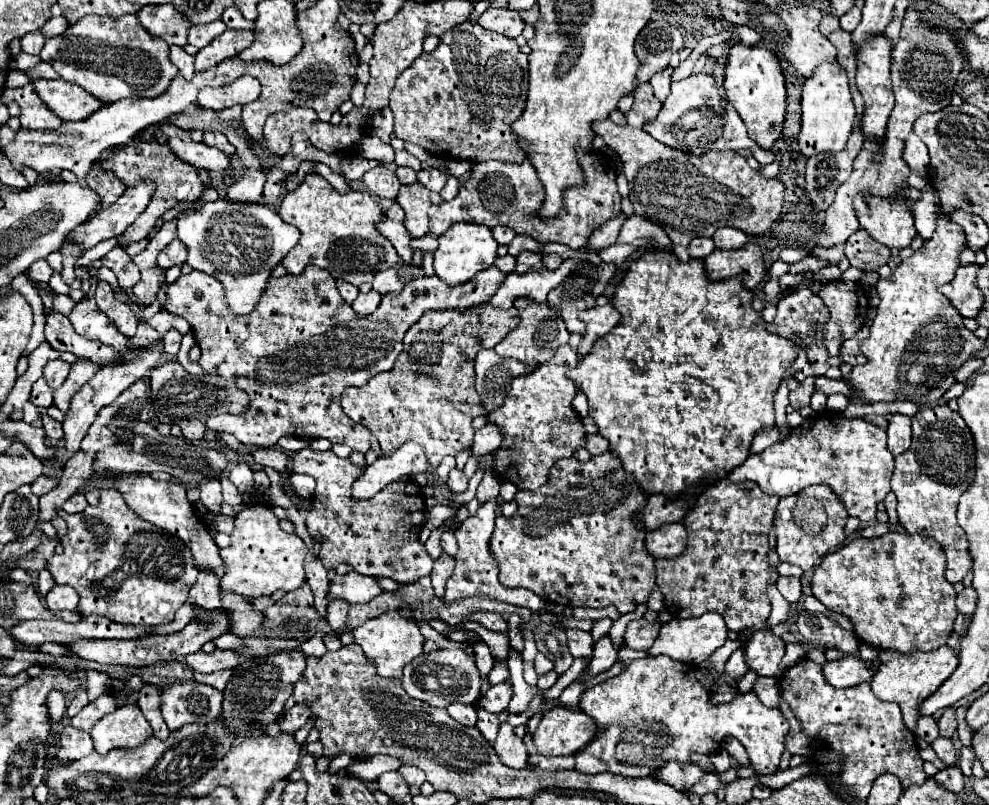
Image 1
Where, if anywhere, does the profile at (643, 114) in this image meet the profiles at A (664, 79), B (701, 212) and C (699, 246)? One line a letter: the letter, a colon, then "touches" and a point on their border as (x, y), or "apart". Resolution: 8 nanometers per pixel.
A: touches (654, 92)
B: touches (634, 126)
C: apart

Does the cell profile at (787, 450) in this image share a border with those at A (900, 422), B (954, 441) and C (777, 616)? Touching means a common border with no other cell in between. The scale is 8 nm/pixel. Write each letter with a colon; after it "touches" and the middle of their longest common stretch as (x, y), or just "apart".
A: touches (887, 445)
B: touches (892, 474)
C: apart

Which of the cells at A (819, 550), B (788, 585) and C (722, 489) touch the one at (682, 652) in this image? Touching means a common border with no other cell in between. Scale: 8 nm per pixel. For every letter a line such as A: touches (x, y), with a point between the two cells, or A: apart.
A: apart
B: apart
C: touches (705, 613)

